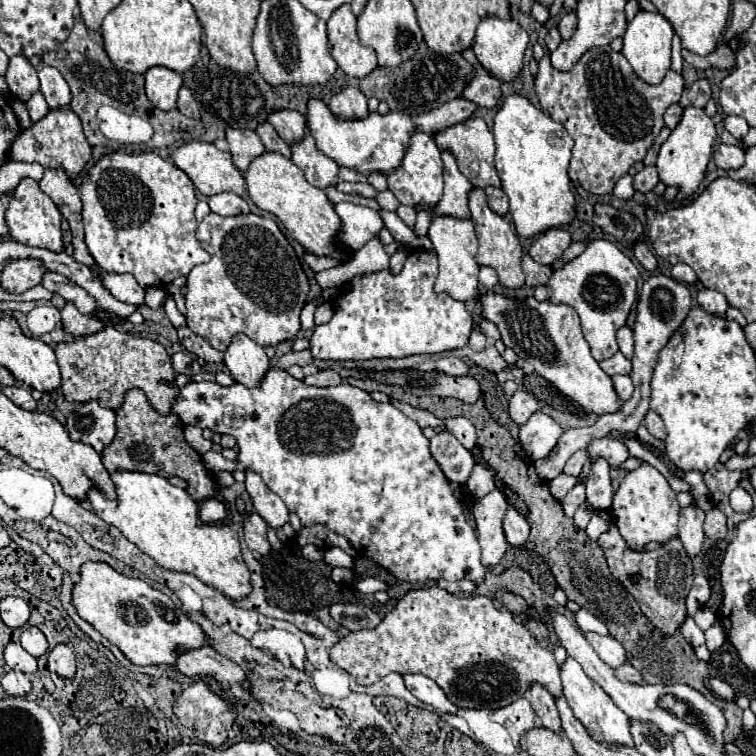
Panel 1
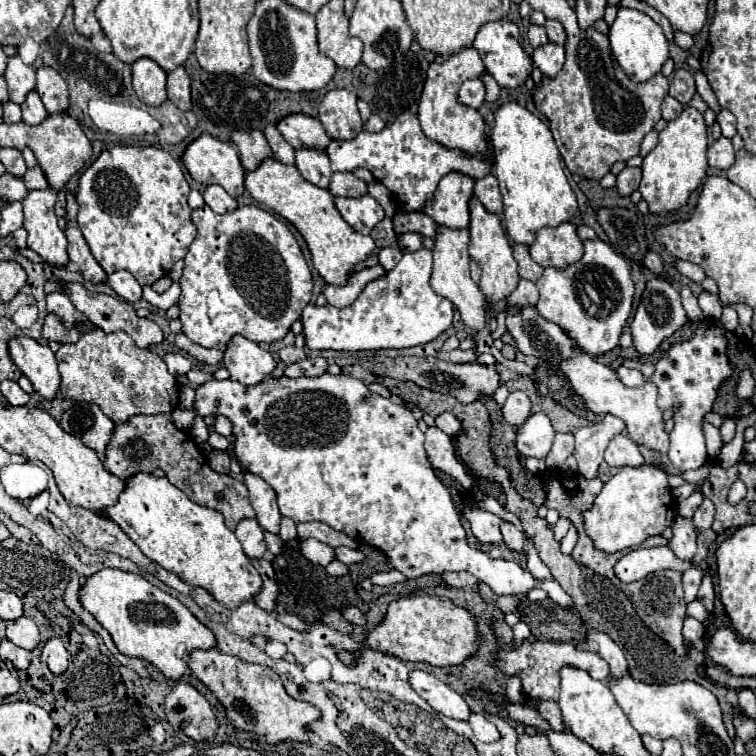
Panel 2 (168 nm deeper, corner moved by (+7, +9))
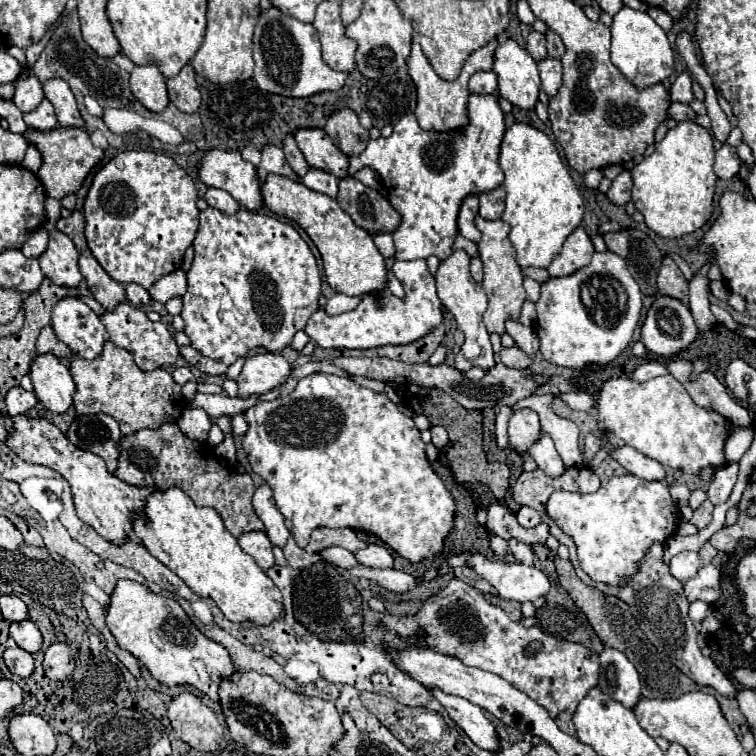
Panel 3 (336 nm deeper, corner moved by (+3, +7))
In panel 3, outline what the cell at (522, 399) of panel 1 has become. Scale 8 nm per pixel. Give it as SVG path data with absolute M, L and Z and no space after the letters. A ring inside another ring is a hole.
M530 408L516 410L508 424L508 436L510 436L510 446L516 452L524 454L530 448L530 444L534 444L540 436L538 414Z

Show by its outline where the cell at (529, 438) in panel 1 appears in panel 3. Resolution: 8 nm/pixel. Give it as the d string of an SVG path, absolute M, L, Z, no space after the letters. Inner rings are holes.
M546 432L540 434L540 438L528 448L526 454L528 454L528 456L538 464L538 468L542 468L548 476L560 476L560 474L566 470L560 454L558 454L556 448L554 448L552 436L546 434Z

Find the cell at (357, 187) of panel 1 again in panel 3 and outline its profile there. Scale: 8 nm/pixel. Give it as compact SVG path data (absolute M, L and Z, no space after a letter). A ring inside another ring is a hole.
M352 176L340 178L338 204L342 210L364 230L374 232L392 232L400 224L390 202L374 188L364 186Z

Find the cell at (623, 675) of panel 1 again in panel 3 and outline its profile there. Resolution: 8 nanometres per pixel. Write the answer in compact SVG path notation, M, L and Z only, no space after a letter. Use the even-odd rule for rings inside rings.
M452 578L442 592L428 598L416 616L398 618L386 614L378 626L384 626L400 636L416 636L416 630L424 628L428 634L426 644L436 652L454 656L466 666L498 674L544 706L552 718L556 718L562 710L572 714L588 690L598 684L600 676L598 654L590 652L582 644L556 640L536 626L524 628L520 622L510 620L500 606L486 602L482 592L458 578Z

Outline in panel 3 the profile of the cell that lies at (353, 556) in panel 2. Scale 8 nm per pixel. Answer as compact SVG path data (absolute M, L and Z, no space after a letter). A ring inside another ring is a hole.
M370 544L360 552L354 552L354 556L362 566L368 566L368 568L392 568L390 550L378 544Z

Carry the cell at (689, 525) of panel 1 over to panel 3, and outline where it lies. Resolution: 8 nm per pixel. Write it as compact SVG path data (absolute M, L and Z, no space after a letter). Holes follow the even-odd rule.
M680 552L670 562L670 574L680 582L686 582L688 578L696 576L698 570L700 570L698 552Z

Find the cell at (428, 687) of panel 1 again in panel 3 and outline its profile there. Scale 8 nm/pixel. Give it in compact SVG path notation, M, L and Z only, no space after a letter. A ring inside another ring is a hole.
M430 688L430 694L448 710L448 716L468 734L468 738L484 750L498 750L494 724L484 716L484 710L460 696L444 694L440 688Z

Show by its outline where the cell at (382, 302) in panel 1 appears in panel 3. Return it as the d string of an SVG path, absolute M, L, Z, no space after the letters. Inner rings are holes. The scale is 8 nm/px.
M395 260L394 270L396 270L396 278L404 286L404 292L406 292L404 298L396 298L390 292L382 292L380 296L364 294L364 298L356 310L344 312L338 316L332 316L324 308L318 308L310 316L310 320L304 328L306 334L310 336L310 340L320 348L350 348L352 350L352 348L378 348L378 346L392 346L392 344L412 344L412 340L420 340L420 336L426 336L428 332L432 332L432 328L436 328L436 324L440 324L444 320L444 306L436 294L434 276L430 274L426 260Z

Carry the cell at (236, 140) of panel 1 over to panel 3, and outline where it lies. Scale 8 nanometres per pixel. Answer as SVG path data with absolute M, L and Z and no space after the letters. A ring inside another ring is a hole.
M266 144L266 146L262 146L260 154L262 154L262 162L258 164L258 178L260 178L260 182L264 182L266 174L270 174L270 172L272 174L288 176L292 180L298 180L298 176L292 172L292 168L288 166L288 162L284 160L284 152L278 146Z

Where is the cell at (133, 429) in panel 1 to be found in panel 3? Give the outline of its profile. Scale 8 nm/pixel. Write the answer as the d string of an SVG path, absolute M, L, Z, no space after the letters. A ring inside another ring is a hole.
M166 422L156 430L138 430L136 434L122 436L120 440L120 458L114 472L116 478L132 486L156 486L166 490L170 486L182 488L196 506L214 508L232 536L240 536L250 530L264 530L264 524L258 520L252 508L254 484L248 474L238 474L236 470L222 468L214 458L214 466L206 466L206 450L200 442L190 440L176 424Z

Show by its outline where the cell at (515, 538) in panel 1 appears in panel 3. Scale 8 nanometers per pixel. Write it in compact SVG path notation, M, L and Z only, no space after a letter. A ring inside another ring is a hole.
M510 538L510 540L508 540L508 548L510 548L512 556L514 556L518 562L522 562L522 564L534 564L534 554L532 554L530 546L526 546L524 542L520 542L520 540L516 540L516 538Z

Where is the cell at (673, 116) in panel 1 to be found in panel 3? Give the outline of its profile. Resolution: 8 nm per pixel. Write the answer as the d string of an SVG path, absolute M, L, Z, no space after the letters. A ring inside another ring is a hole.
M672 102L670 108L668 108L668 116L674 118L676 122L680 122L680 120L696 120L694 110L688 104L682 104L682 102Z

